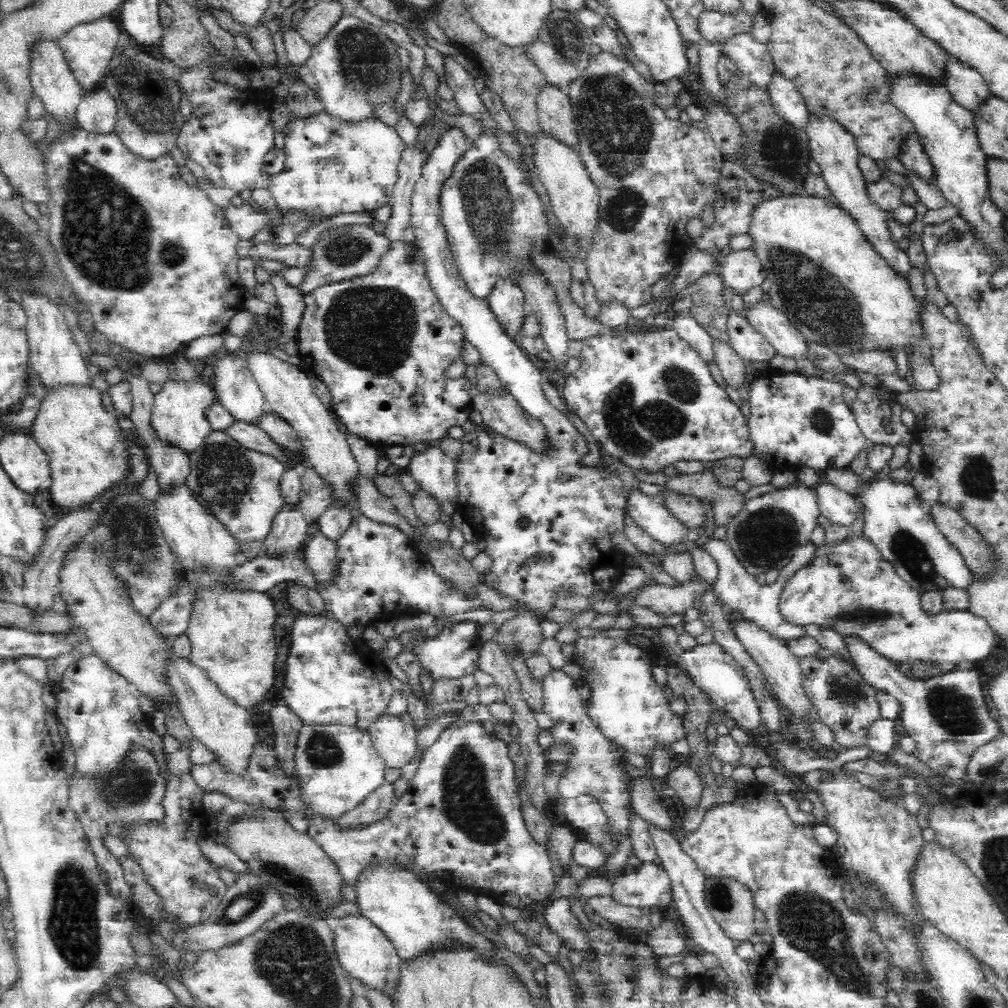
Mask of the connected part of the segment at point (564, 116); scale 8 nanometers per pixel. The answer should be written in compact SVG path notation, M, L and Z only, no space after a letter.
M543 83L536 92L538 124L554 138L578 149L576 125L569 96L559 87Z

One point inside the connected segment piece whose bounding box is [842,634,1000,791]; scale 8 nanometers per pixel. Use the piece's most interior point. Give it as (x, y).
(947, 717)

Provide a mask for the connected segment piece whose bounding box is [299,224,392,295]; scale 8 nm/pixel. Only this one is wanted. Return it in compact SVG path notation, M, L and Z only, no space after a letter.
M356 224L328 231L321 241L311 248L313 261L306 268L310 267L312 270L299 286L299 290L306 295L323 285L372 273L390 248L392 241L385 234L378 234L371 225Z

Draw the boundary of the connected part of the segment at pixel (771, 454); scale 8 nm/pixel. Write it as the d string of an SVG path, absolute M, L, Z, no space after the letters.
M783 366L781 369L778 368L765 370L762 375L756 377L751 384L749 392L749 407L750 407L750 418L748 420L750 436L754 443L754 456L765 460L773 469L797 469L802 466L808 466L808 468L814 468L814 470L824 470L826 468L849 468L850 462L858 456L860 450L866 448L868 444L867 438L862 434L858 421L855 419L855 414L852 410L852 403L856 400L857 394L856 389L849 387L841 382L832 382L832 380L823 380L822 378L814 378L814 376L803 376L800 373L793 371L787 366Z

